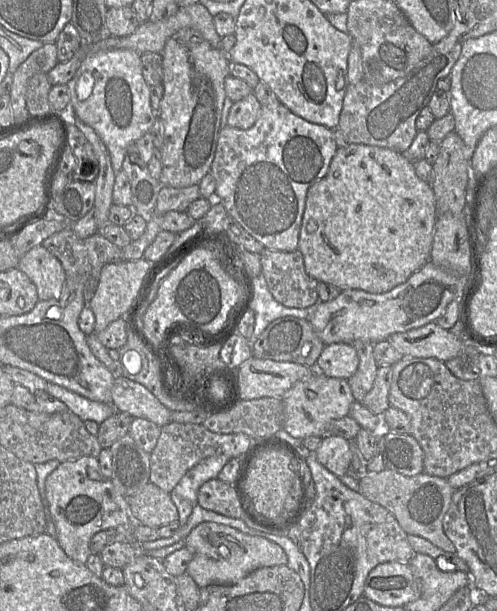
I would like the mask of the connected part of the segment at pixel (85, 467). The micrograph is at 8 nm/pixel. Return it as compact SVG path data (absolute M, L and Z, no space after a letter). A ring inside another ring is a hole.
M93 456L60 462L45 481L46 531L58 541L71 559L86 564L91 554L89 543L98 531L131 522L128 501L102 475L99 461Z

